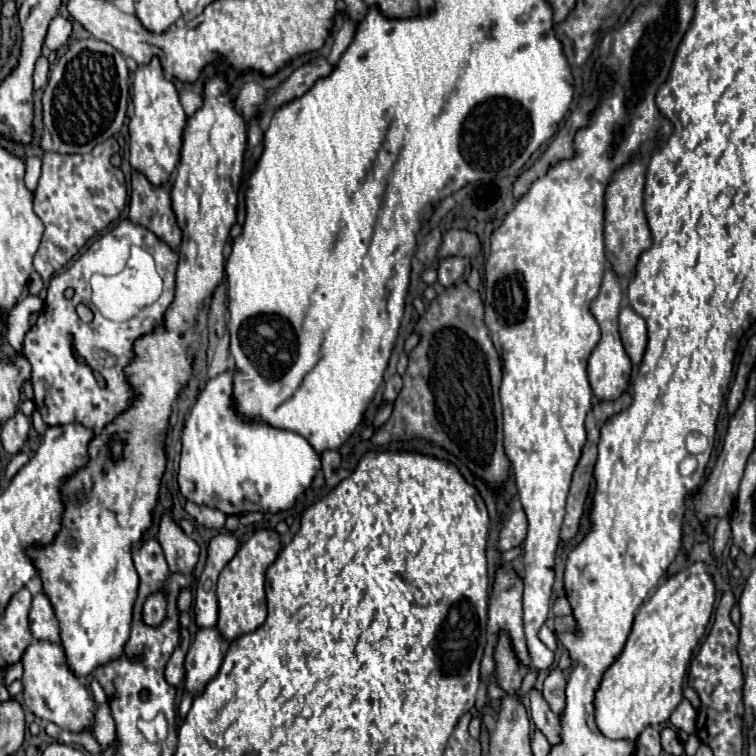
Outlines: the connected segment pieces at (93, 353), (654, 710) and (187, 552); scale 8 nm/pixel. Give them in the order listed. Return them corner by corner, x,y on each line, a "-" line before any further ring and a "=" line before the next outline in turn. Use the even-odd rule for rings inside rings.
128,218
122,220
116,228
108,230
102,238
98,238
96,242
90,244
90,248
64,272
56,274
48,286
48,296
44,300
44,308
36,320
36,324
26,332
24,336
24,346
22,346
22,354
28,358
30,366
32,366
32,386
34,386
34,404
38,408
38,412
42,414
42,420
48,426
58,426
58,424
72,424
78,422
82,426
94,428
96,432
100,432
106,424
112,424
120,414
124,414
132,402
136,400
138,392
136,388
128,382
126,378
126,366
134,360
134,344
140,336
152,334
156,332
156,328
162,324
166,310
170,308
172,300
174,300
174,290
176,290
176,268
178,268
178,250
172,248
170,244
166,244
164,240
156,238
154,232
150,232
148,228
130,222
-
130,246
140,246
144,250
148,250
154,260
158,262
158,274
164,280
164,292
162,296
146,306
140,314
136,314
132,320
128,322
112,322
108,318
104,318
100,314
100,310
96,308
96,304
92,302
92,290
90,290
90,276
92,274
118,274
124,270
126,260
130,256
-
66,290
74,290
72,298
66,296
-
76,304
86,304
88,308
92,308
94,312
94,320
90,324
82,322
76,314
=
694,562
694,564
686,566
684,570
676,572
674,576
670,576
640,606
640,610
634,618
632,632
628,636
628,642
626,642
620,658
606,670
602,684
596,692
596,700
594,700
596,724
606,738
636,740
640,730
644,730
646,726
664,724
670,718
670,714
678,708
678,704
684,698
682,696
682,680
686,676
692,652
706,632
706,626
712,616
714,600
716,600
716,588
714,588
714,580
712,580
708,566
704,562
=
162,514
162,518
160,518
158,542
162,546
172,574
180,572
180,570
194,570
194,566
198,562
200,546
192,538
188,538
182,532
182,528
168,514

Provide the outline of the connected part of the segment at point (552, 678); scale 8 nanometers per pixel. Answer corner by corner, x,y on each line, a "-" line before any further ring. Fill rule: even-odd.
556,668
552,670
542,686
542,694
546,698
546,702
550,704
552,712
560,714
560,710
564,710
564,686
566,686
566,678
562,676
562,672

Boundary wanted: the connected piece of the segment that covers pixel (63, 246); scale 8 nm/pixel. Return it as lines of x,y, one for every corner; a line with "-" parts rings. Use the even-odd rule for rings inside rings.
108,138
88,154
46,152
42,158
42,176
34,190
34,212
44,222
42,244
34,256
34,270
42,280
66,266
80,248
110,226
126,206
126,182
120,168
110,164
118,142

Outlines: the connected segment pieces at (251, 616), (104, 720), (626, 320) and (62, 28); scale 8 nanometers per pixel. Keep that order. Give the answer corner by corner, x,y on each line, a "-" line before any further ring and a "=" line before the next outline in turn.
258,530
250,540
246,540
240,546
236,556
222,570
218,578
218,588
216,588
218,606
220,606
216,628
220,630
222,638
226,638
228,642
264,624
268,616
266,596
264,596
264,574
266,574
266,568
278,558
280,548
282,548
282,540
276,530
=
106,704
98,706
96,712
94,712
94,726
92,726
92,734
94,738
98,740
102,752
114,742
114,722
112,722
112,716
110,716
110,710
=
624,306
620,310
620,336
624,350
632,364
640,364
644,348
646,348
646,322
642,316
638,316
630,306
=
56,16
50,26
48,26
48,32
46,32
46,38
44,38
44,44
50,48
50,50
58,50
62,44
66,44
66,40
70,38
72,34
72,22
62,18
62,16

